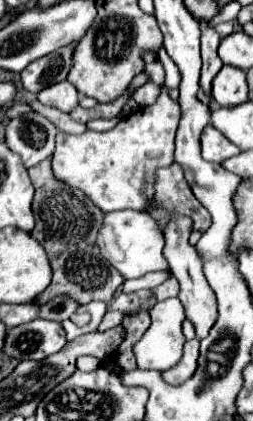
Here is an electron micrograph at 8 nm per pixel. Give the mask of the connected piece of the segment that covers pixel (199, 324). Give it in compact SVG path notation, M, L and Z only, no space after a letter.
M175 215L167 229L165 229L165 249L163 249L163 255L169 263L169 269L171 273L175 275L179 285L181 285L181 293L179 293L179 299L185 307L185 315L187 319L193 323L195 331L197 331L197 339L205 339L209 329L213 327L213 321L217 321L217 297L213 297L213 289L209 289L209 283L205 281L205 275L203 275L203 269L201 269L201 259L197 257L197 251L195 247L189 245L189 233L191 233L191 219L189 217L179 217Z

